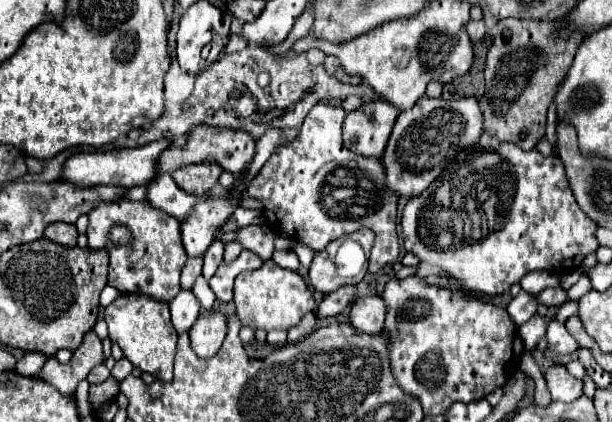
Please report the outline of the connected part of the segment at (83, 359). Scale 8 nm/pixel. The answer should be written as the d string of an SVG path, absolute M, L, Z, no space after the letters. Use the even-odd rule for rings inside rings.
M90 330L84 336L82 346L72 352L72 360L68 364L60 364L56 358L50 358L38 376L46 382L52 382L52 386L56 386L56 390L62 394L72 394L78 382L84 380L88 372L102 362L102 340L94 330Z

